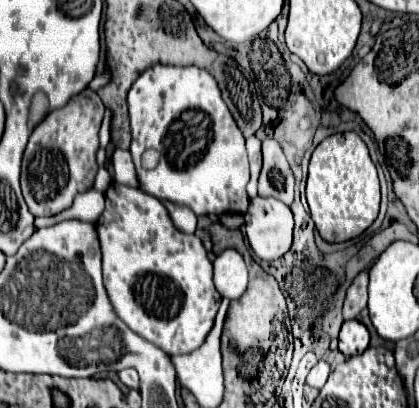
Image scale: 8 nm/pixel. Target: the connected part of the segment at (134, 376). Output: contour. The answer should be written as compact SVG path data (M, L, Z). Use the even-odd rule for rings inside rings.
M124 368L118 372L118 378L128 386L128 388L134 388L138 390L138 372L134 368Z

